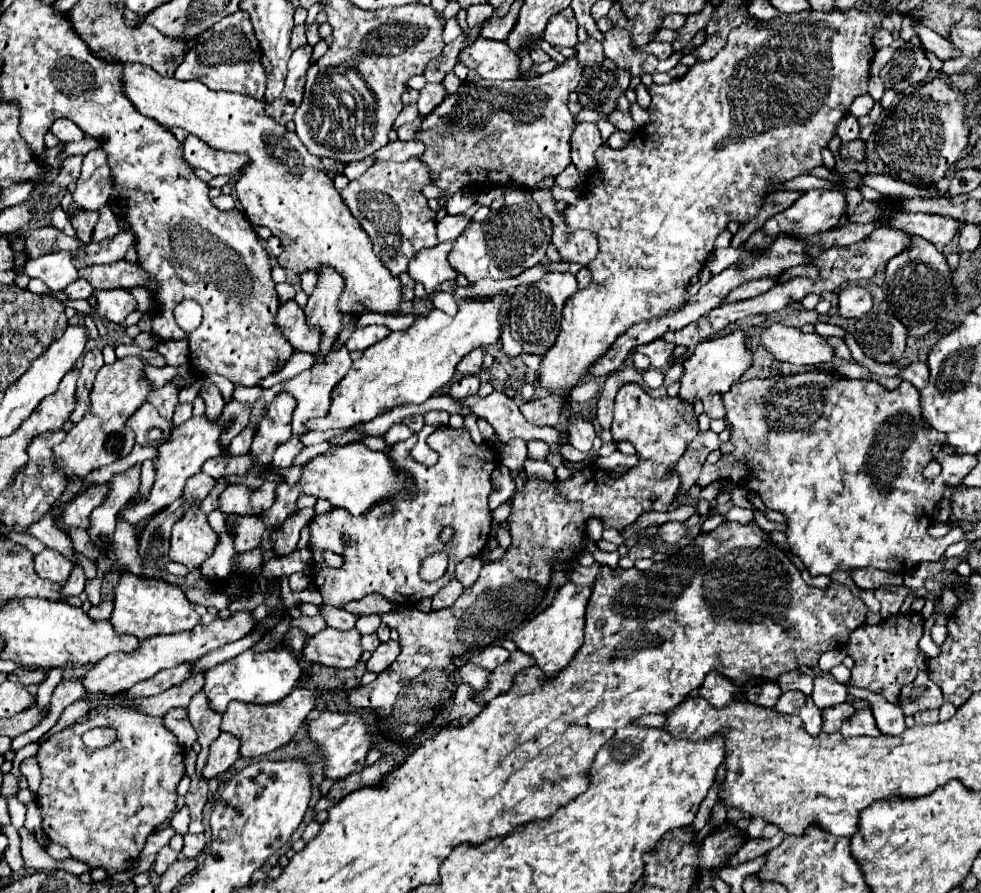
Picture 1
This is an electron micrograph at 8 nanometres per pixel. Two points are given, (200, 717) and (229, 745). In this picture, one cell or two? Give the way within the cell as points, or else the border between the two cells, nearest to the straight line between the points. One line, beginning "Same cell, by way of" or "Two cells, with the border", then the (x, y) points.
Two cells, with the border (203, 779), (202, 770), (204, 770), (204, 766), (206, 765), (206, 762), (208, 762), (210, 746), (212, 745), (212, 742), (221, 734), (221, 731)

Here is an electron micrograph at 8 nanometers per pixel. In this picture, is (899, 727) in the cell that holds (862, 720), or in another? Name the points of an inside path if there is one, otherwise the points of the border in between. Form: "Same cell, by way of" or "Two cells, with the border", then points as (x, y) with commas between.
Two cells, with the border (855, 699), (865, 700), (867, 701), (867, 703), (869, 703), (869, 705), (871, 705), (871, 711), (874, 715), (876, 726), (878, 726), (881, 733)

